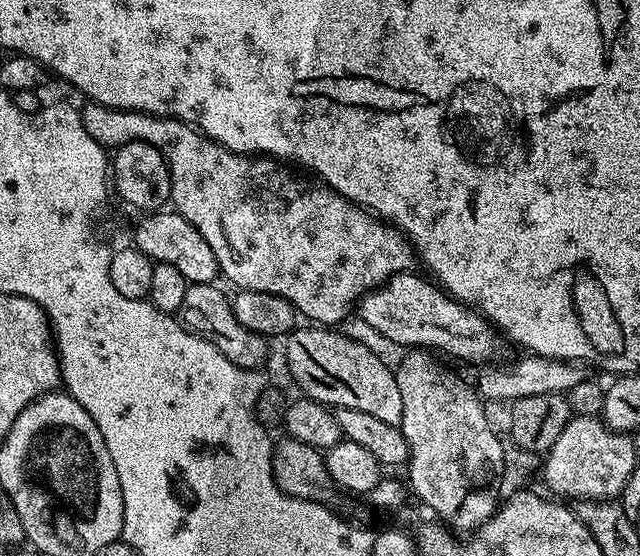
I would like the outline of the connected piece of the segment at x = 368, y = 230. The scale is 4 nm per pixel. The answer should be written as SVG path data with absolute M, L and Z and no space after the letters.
M91 101L85 102L83 105L85 107L82 107L82 114L86 125L86 133L90 133L90 137L94 137L99 143L104 144L105 148L115 149L121 143L142 141L143 143L154 145L160 150L168 163L168 172L172 182L171 206L179 215L186 217L186 221L190 221L190 225L194 225L194 229L198 229L198 233L202 233L202 237L206 237L210 249L214 249L214 257L218 257L220 275L223 278L228 278L233 283L233 288L241 291L274 293L278 297L290 301L290 305L296 308L303 318L304 315L308 318L305 320L311 321L313 324L340 325L336 323L342 322L351 311L353 314L354 308L368 292L376 290L383 283L393 279L395 275L401 275L403 271L409 270L413 266L411 263L412 259L414 263L414 248L408 242L407 235L400 228L393 227L391 223L381 219L379 215L372 214L368 208L359 207L354 201L350 201L338 194L333 187L328 187L315 178L309 177L303 170L297 169L287 162L277 161L275 158L265 157L261 154L239 155L236 151L226 149L221 143L215 143L209 135L205 135L203 131L197 129L193 124L184 123L180 119L169 119L167 115L148 115L145 111L123 111L117 107L107 107L101 103Z

